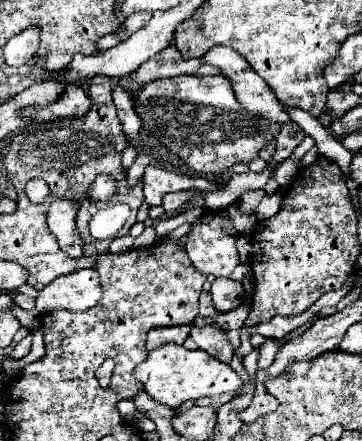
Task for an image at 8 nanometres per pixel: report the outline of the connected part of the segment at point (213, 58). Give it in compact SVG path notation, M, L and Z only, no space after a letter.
M213 47L209 49L209 53L205 53L205 57L201 57L201 61L217 67L221 75L231 81L239 103L249 113L259 113L265 119L283 125L291 121L289 115L277 103L273 89L251 69L245 57L241 57L235 49Z

